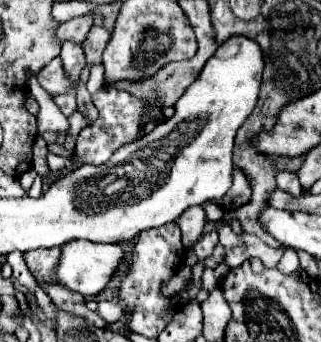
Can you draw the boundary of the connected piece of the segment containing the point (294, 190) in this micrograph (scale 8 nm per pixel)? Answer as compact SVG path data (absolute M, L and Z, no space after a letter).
M279 171L277 173L277 187L291 193L293 197L299 197L303 193L301 183L297 179L297 173L293 173L293 171Z

